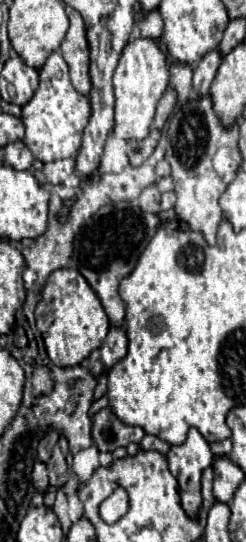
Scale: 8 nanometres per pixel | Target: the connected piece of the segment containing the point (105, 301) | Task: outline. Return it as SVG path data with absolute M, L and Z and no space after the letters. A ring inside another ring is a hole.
M118 202L102 206L90 220L86 220L74 238L74 268L88 280L100 298L110 324L116 328L124 324L124 304L118 296L118 284L134 270L140 254L148 246L148 240L152 240L156 234L158 226L160 218L156 214L142 212L136 202Z

